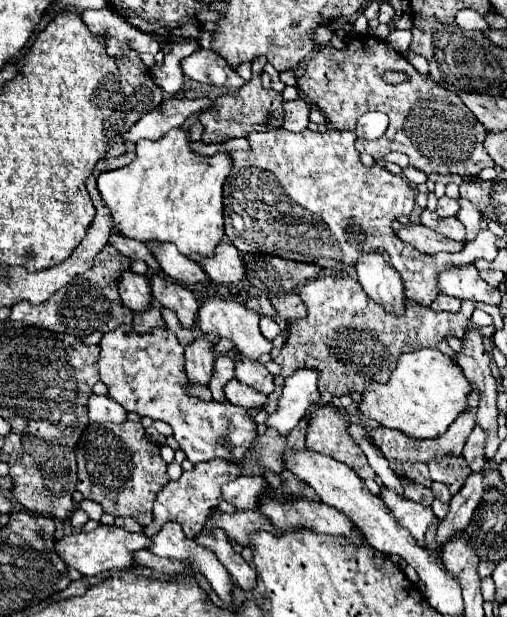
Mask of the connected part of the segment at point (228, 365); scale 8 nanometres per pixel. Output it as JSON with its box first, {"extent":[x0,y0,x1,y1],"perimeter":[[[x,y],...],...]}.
{"extent":[209,353,235,401],"perimeter":[[[219,353],[217,359],[215,359],[211,383],[209,383],[209,389],[211,389],[215,401],[223,401],[223,399],[225,399],[223,387],[225,387],[225,383],[227,383],[229,379],[233,379],[233,377],[235,377],[235,373],[233,373],[233,359],[231,359],[227,353]]]}

